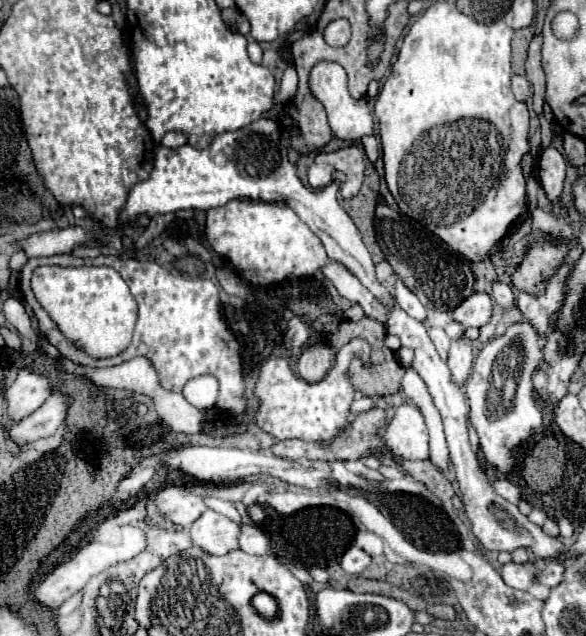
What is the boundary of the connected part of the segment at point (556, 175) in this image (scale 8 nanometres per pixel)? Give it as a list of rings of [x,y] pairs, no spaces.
[[[555,147],[543,149],[539,157],[539,181],[549,201],[561,195],[563,181],[565,181],[565,169],[567,169],[567,161]]]

